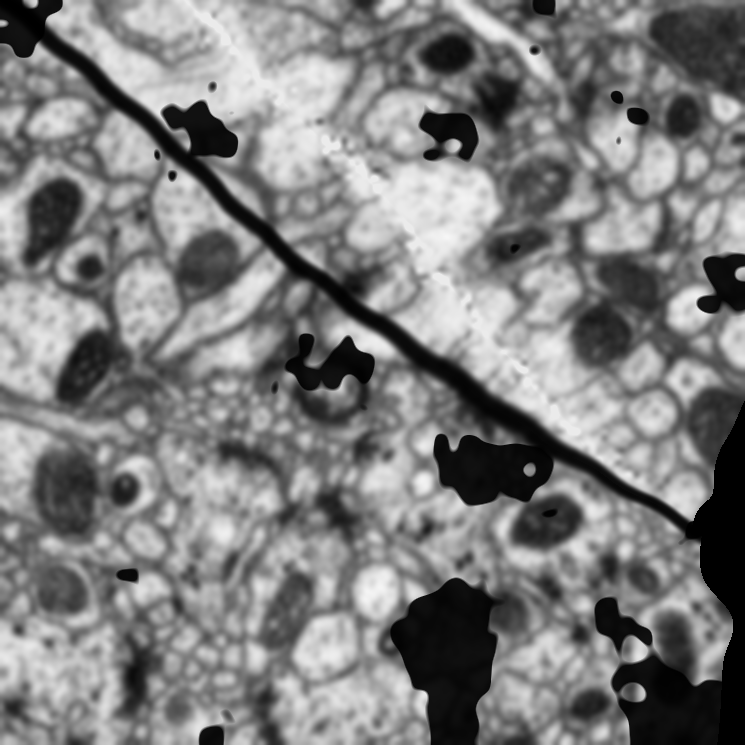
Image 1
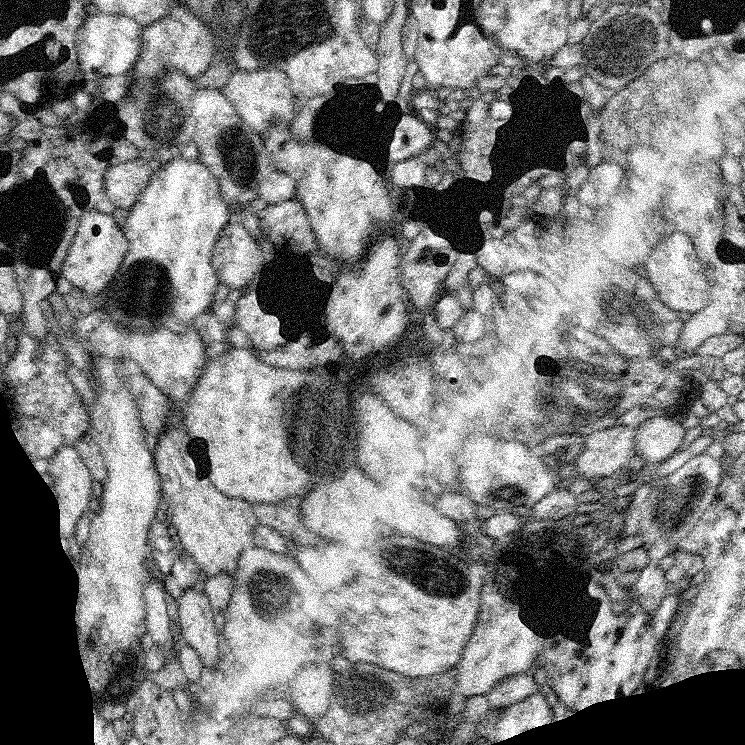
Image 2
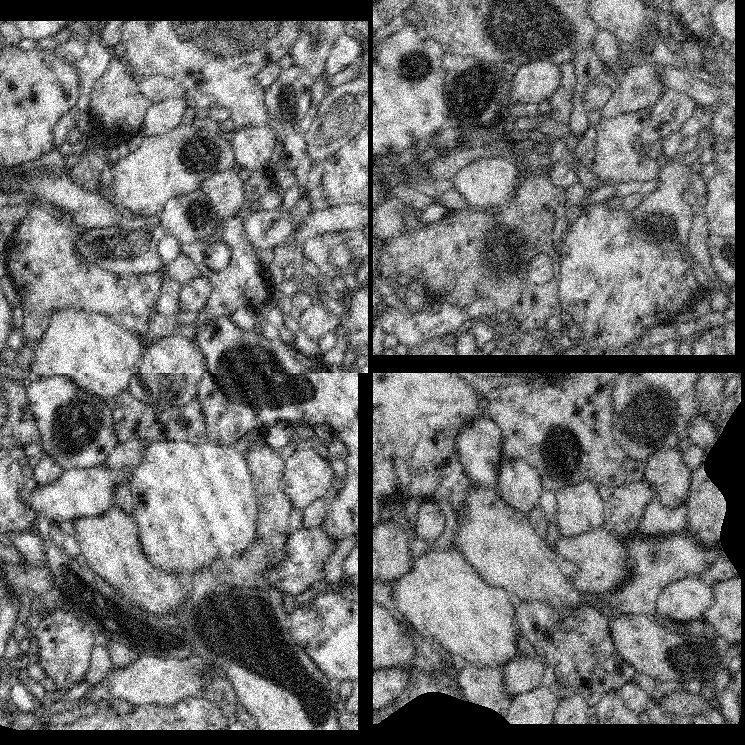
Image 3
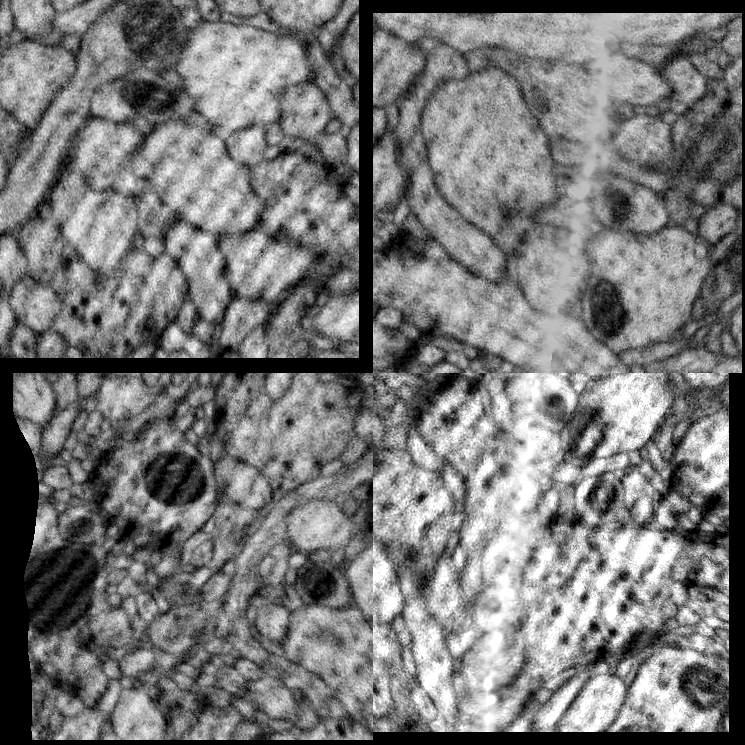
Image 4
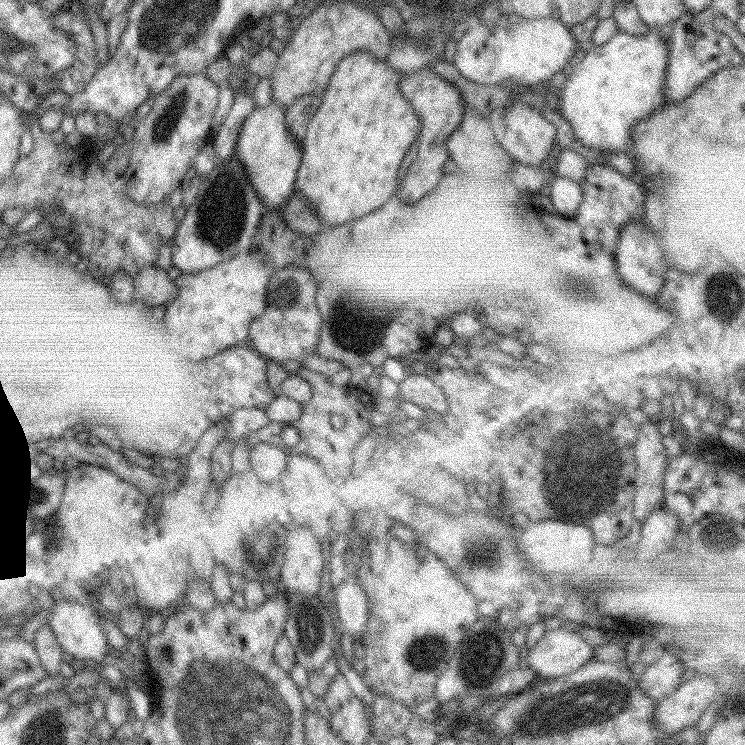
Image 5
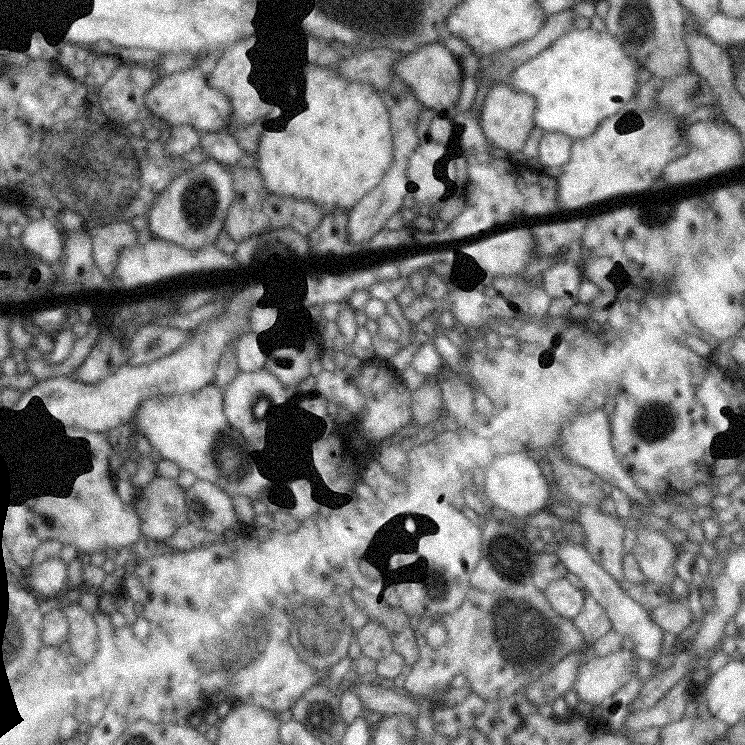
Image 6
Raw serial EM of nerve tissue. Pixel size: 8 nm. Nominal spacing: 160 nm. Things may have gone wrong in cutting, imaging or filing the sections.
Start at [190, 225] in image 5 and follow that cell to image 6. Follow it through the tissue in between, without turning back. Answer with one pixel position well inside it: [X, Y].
[194, 209]

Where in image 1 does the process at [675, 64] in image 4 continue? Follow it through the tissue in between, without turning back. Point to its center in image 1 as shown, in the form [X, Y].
[10, 117]

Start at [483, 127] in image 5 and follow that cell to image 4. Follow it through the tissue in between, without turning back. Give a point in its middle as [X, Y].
[384, 66]

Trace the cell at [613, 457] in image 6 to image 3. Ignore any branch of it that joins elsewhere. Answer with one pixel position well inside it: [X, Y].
[616, 159]

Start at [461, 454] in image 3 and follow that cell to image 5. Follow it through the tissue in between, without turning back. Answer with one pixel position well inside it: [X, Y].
[641, 255]

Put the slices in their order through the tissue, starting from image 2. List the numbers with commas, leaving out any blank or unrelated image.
2, 1, 4, 6, 3, 5

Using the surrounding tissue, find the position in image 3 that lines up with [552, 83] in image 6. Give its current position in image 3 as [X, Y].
[409, 582]

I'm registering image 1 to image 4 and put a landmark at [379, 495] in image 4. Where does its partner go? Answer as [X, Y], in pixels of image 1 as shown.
[306, 565]

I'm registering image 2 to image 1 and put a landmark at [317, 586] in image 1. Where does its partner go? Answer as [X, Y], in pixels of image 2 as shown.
[617, 284]

